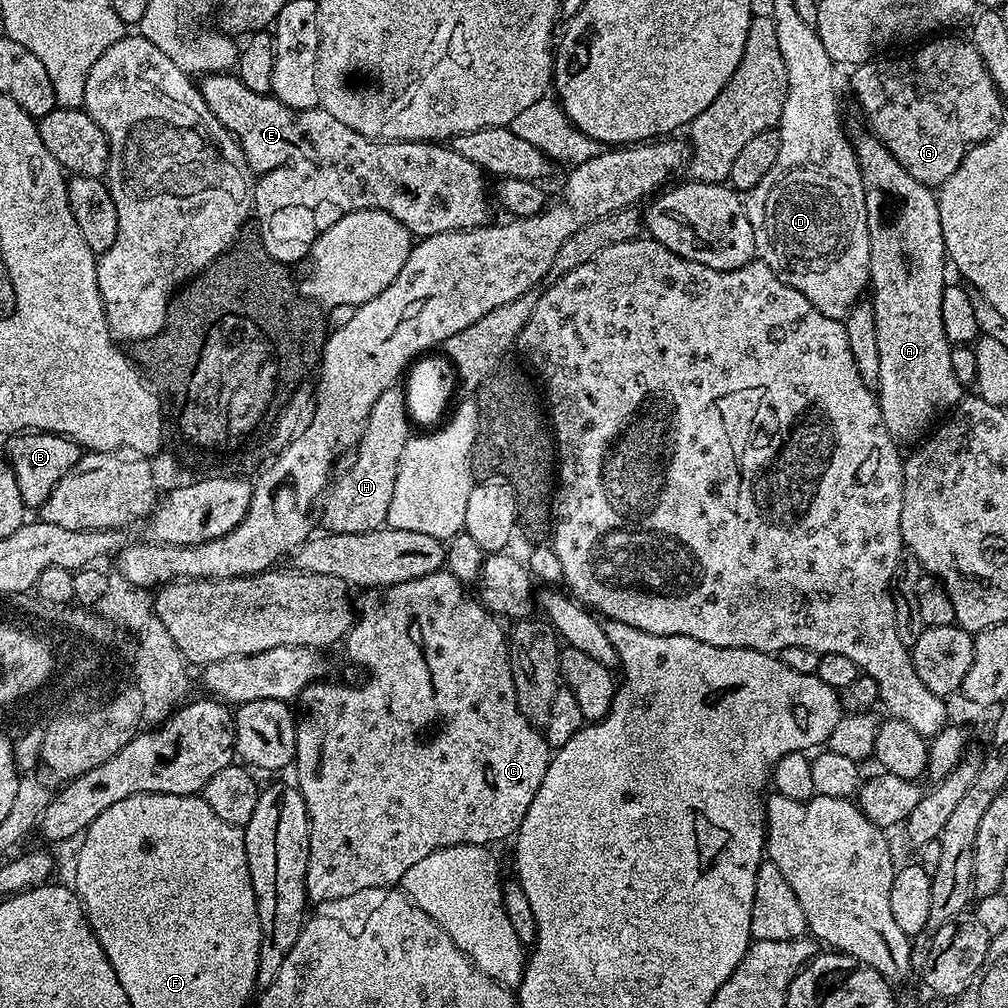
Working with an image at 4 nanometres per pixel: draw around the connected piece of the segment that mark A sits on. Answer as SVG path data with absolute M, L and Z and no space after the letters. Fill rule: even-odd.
M859 119L857 120L858 121L847 121L846 135L848 139L851 140L852 148L858 158L860 177L862 178L864 197L866 198L866 222L868 223L868 233L870 234L870 274L872 275L870 281L870 303L874 306L874 322L878 330L878 399L880 401L880 409L882 410L883 422L886 424L886 428L890 432L892 440L900 446L912 443L912 445L915 445L925 437L925 434L944 415L952 411L964 396L963 385L960 385L958 378L955 377L954 368L950 363L950 354L952 353L953 345L949 344L946 338L946 330L942 330L942 294L944 293L944 285L946 283L946 277L944 277L946 253L944 250L944 239L942 238L940 202L937 193L933 191L929 185L918 182L918 178L910 178L910 174L906 174L906 170L902 170L902 162L898 162L898 158L894 158L894 154L890 154L890 150L887 146L885 146L873 132L865 127Z

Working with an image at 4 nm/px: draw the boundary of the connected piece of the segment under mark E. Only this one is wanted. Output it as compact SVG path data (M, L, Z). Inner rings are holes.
M227 72L201 75L198 80L198 87L200 93L204 95L206 106L210 106L214 118L218 118L218 122L228 132L228 135L236 137L236 143L240 145L241 150L244 152L244 157L248 163L248 171L254 177L254 220L260 223L258 231L262 242L266 246L266 254L270 254L270 258L274 258L279 264L293 266L292 264L298 263L303 256L305 259L311 253L312 243L326 229L334 226L334 222L338 222L351 212L361 212L362 210L385 212L398 222L402 222L402 226L406 226L406 230L416 238L433 236L434 234L446 234L447 232L465 232L467 228L483 228L485 224L493 219L493 205L490 203L490 184L487 184L489 181L486 179L486 174L478 166L474 166L474 162L469 162L466 158L462 158L462 154L455 152L447 143L425 142L423 140L381 140L363 136L358 134L358 130L350 130L350 126L338 122L338 118L334 118L334 114L330 114L322 107L294 110L271 94L266 96L254 94L254 90L248 89L240 81L239 76Z

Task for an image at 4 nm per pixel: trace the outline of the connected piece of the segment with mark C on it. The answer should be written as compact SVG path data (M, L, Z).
M439 570L426 574L425 577L414 578L412 581L398 582L397 585L390 585L387 588L369 588L361 591L360 601L357 599L354 604L354 616L351 628L348 629L347 636L342 641L342 648L348 651L348 656L356 664L368 668L369 680L365 684L328 684L329 682L317 682L306 686L298 697L300 712L295 713L296 717L296 758L294 769L296 768L295 787L300 789L302 798L306 802L308 811L308 821L310 822L310 854L306 862L306 890L309 901L313 905L319 906L328 900L346 898L350 894L358 894L358 890L370 890L371 888L390 888L401 883L406 870L414 862L419 862L428 854L433 854L439 848L452 847L455 844L480 844L491 845L491 840L504 840L515 837L516 831L520 829L522 818L526 818L526 810L530 810L530 802L534 802L534 794L538 794L538 786L542 786L542 778L546 778L548 761L550 759L550 749L544 740L544 733L539 727L533 726L529 720L518 710L518 702L514 694L514 678L512 677L512 667L508 661L508 642L505 629L500 629L501 621L493 618L488 609L480 603L479 599L470 597L464 593L465 585L461 581L455 580L452 573L447 570Z

